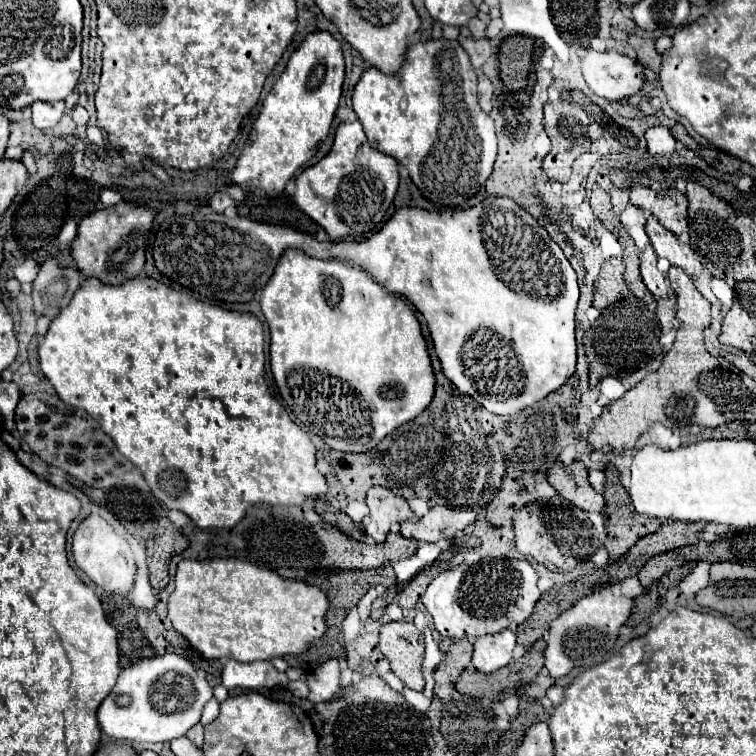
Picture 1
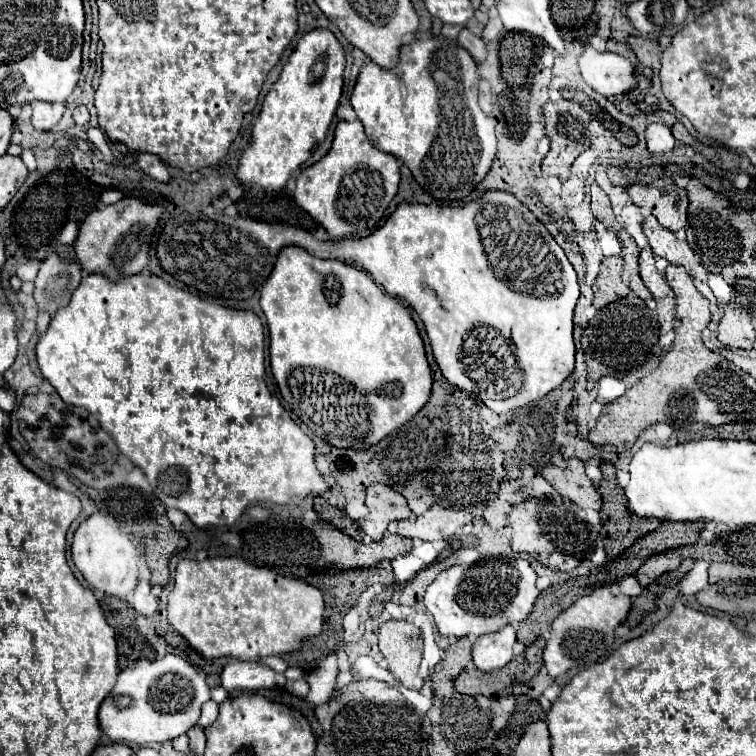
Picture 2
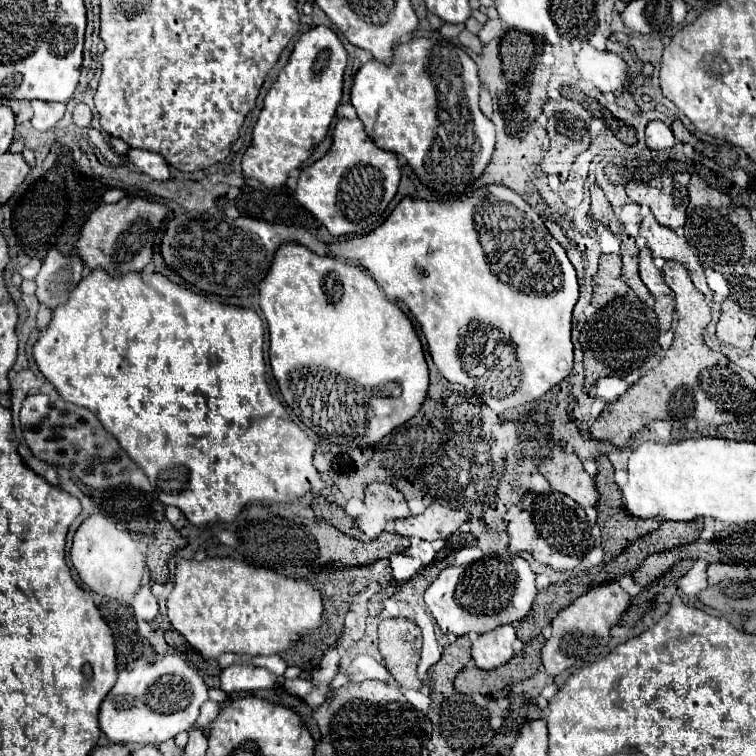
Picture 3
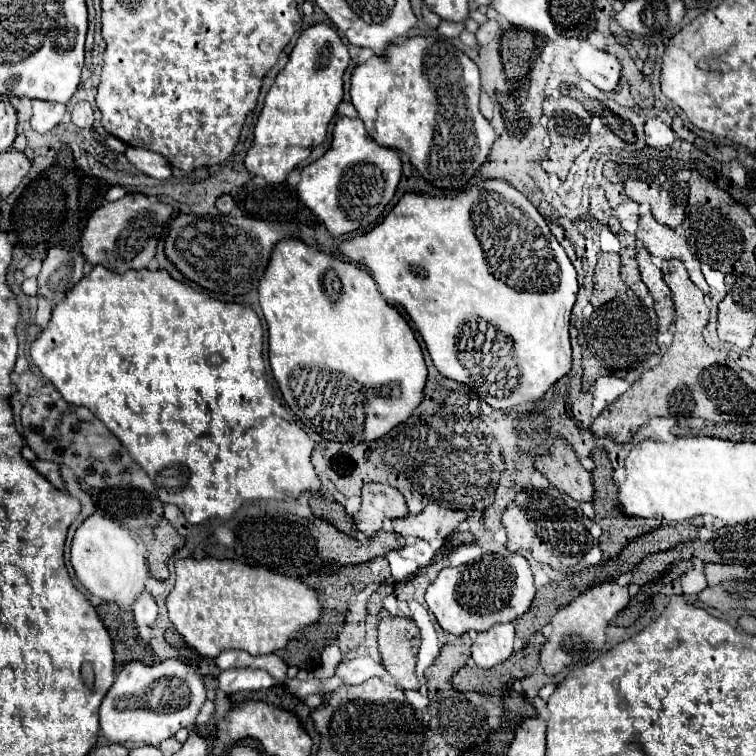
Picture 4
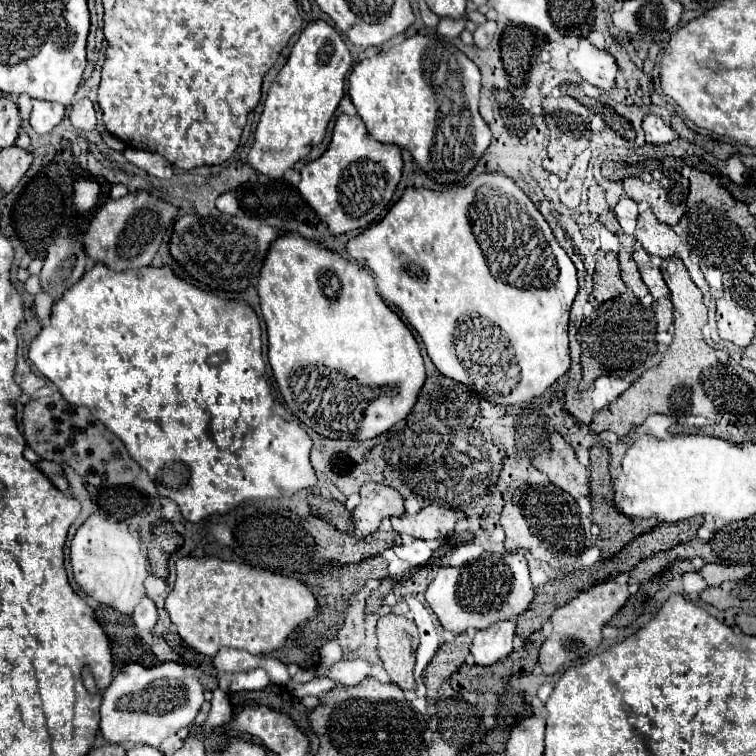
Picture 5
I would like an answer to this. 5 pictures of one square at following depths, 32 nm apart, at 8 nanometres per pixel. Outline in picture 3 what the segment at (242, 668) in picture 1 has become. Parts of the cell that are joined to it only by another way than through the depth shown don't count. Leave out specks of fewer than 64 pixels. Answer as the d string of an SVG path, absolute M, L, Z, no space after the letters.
M232 664L224 668L220 674L220 688L224 692L240 692L240 690L260 690L260 688L272 688L274 684L282 684L282 676L274 676L266 668L254 666L254 664Z

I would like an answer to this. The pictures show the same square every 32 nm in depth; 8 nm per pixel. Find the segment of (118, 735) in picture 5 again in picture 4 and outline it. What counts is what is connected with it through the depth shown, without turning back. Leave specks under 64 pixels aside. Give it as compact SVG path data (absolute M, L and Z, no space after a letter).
M166 658L158 664L126 664L100 704L100 730L116 744L152 744L172 738L182 728L192 728L206 700L206 688L198 674L178 658Z

